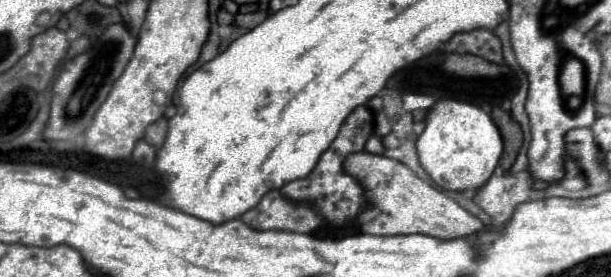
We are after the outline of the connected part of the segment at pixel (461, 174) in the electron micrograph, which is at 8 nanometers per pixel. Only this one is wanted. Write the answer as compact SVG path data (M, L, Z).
M455 99L437 101L425 115L425 129L417 139L417 155L431 179L451 191L479 189L493 175L503 153L499 129L491 117L477 105Z

